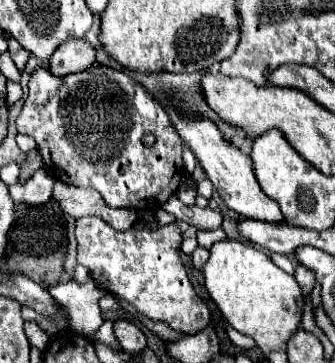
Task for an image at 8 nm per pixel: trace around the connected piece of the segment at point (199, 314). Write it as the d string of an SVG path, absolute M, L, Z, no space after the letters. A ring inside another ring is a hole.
M84 216L76 220L76 240L78 264L86 266L104 290L126 300L140 314L150 320L162 320L172 330L184 334L196 334L210 324L210 310L194 292L178 256L182 234L177 225L168 224L156 230L130 228L118 232L98 216Z

